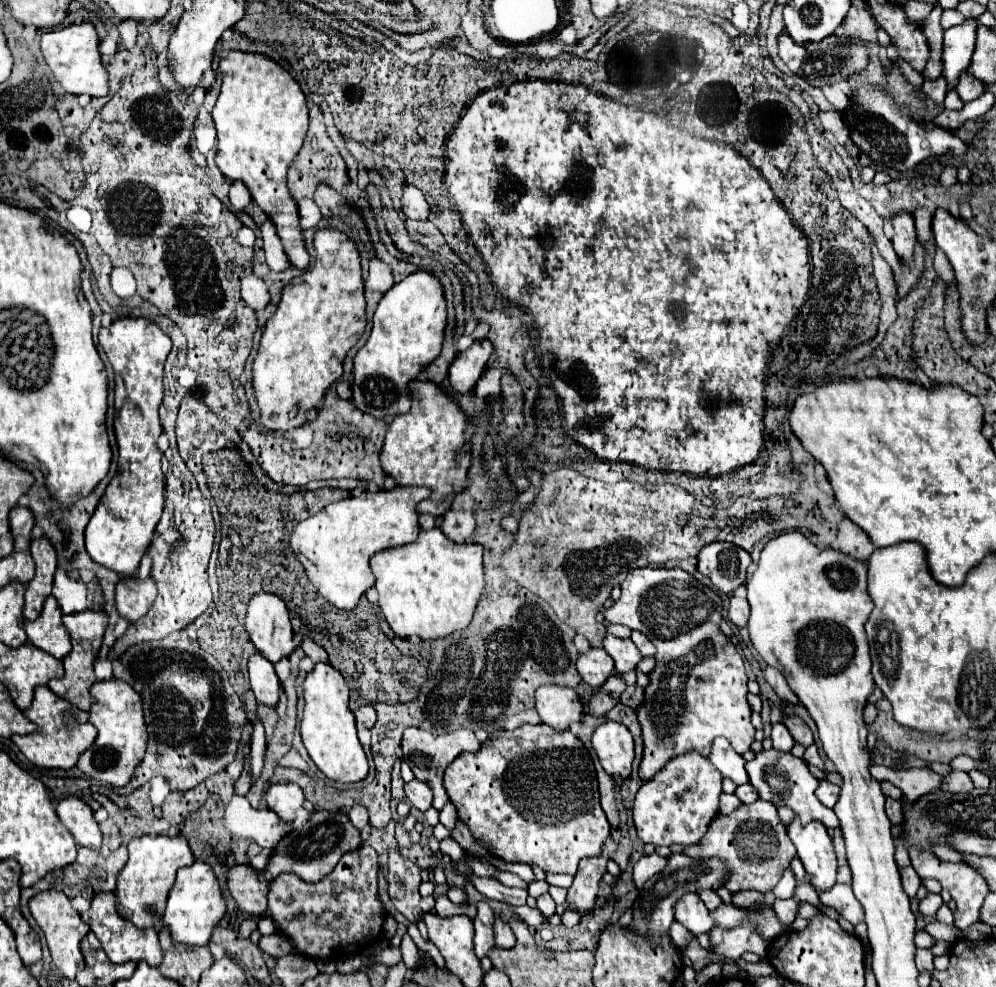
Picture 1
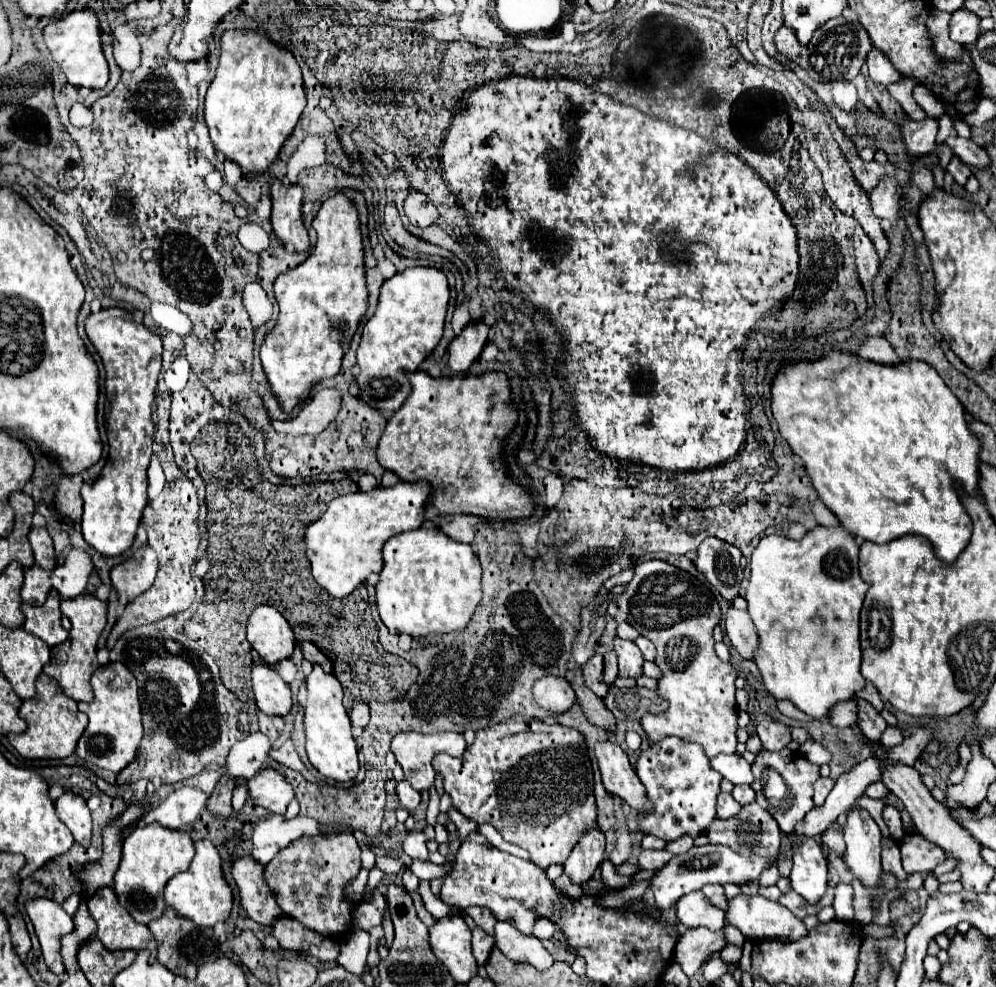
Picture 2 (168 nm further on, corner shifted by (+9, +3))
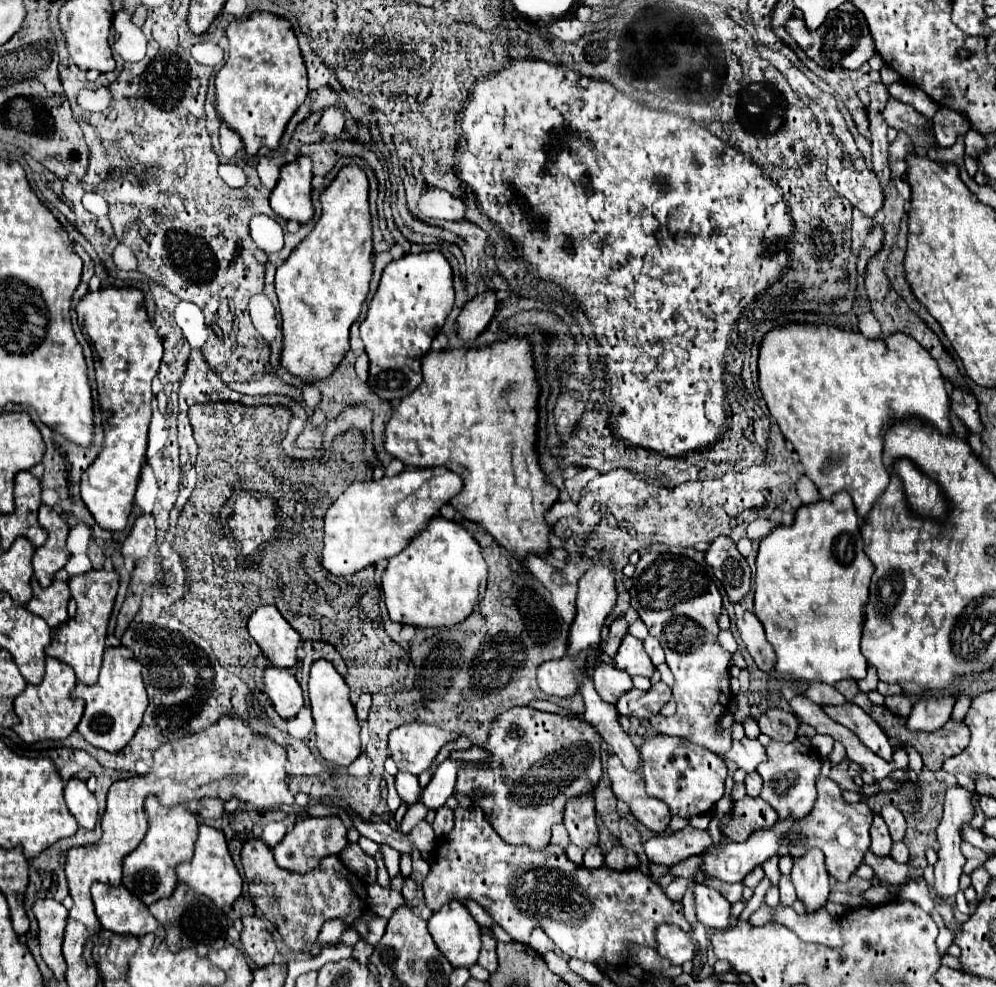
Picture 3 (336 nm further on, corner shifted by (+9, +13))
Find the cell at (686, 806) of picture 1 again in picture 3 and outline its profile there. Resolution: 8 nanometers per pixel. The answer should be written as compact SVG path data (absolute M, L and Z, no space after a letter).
M655 734L643 740L639 754L639 772L647 784L647 794L661 798L669 806L671 816L681 816L689 820L697 814L707 814L725 794L727 764L719 754L707 750L705 746L679 736Z

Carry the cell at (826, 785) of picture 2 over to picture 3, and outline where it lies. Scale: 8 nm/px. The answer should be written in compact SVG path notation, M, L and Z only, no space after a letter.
M819 776L815 806L803 818L803 830L799 830L799 834L795 834L797 838L807 836L807 840L801 846L797 846L797 850L793 850L791 856L795 858L795 854L803 854L805 848L817 846L825 854L827 872L831 876L835 876L837 880L847 880L857 870L857 866L863 862L863 854L869 850L871 820L873 820L873 816L865 802L859 802L859 806L849 806L849 803L845 802L841 796L839 784L835 784L835 780L831 780L831 778Z

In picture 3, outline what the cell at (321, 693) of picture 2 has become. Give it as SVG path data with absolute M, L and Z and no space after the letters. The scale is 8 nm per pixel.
M317 660L311 666L309 702L313 710L313 720L315 720L315 744L319 754L331 764L349 766L361 754L357 714L353 704L349 702L349 686L327 660Z

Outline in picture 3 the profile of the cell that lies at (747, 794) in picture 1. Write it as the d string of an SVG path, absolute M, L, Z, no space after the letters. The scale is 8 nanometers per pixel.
M755 772L755 774L747 774L747 778L745 778L745 788L747 788L747 794L749 794L749 796L759 796L761 784L763 784L763 780L759 778L757 772Z

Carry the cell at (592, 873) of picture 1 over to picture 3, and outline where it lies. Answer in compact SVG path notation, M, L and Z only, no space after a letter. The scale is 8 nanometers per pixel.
M591 794L583 798L573 798L565 806L565 828L569 832L571 844L587 850L599 844L599 830L595 822L595 806Z

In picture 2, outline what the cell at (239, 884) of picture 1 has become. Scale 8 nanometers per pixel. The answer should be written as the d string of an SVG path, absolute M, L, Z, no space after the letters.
M253 856L235 860L231 874L239 888L241 906L249 914L249 918L259 922L261 926L273 926L275 920L285 916L275 900L275 894L271 894L267 882L263 880L263 866Z

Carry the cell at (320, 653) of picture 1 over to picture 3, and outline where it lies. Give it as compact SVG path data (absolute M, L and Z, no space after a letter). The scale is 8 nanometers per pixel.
M313 642L313 650L317 652L317 656L319 658L325 658L325 660L329 660L335 668L337 668L337 672L339 674L345 674L345 662L343 662L343 658L335 652L335 648L331 646L331 644L327 644L327 642Z

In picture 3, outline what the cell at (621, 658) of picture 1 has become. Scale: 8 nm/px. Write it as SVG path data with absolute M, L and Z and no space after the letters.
M627 634L613 658L613 666L619 670L625 670L627 674L639 674L651 678L655 666L651 666L651 658L647 656L643 642L631 634Z

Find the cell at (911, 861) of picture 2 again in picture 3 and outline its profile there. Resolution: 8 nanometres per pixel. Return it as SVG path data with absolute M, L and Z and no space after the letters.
M895 842L893 844L893 850L891 850L891 856L897 860L897 862L909 862L911 856L909 856L909 848L905 842Z

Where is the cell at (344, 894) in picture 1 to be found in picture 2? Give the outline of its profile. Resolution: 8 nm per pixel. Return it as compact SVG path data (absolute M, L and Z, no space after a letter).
M341 832L341 834L317 834L317 836L303 836L299 840L293 840L285 850L281 850L267 866L265 866L265 880L269 888L277 894L277 902L283 908L283 912L289 918L299 920L309 930L315 930L323 936L343 938L351 932L351 904L345 900L345 884L351 882L357 872L361 870L361 848L353 834Z

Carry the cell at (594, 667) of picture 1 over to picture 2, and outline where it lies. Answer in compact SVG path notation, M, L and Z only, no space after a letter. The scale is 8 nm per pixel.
M599 652L583 666L583 674L587 688L591 688L599 698L605 698L609 694L609 684L603 682L603 656Z

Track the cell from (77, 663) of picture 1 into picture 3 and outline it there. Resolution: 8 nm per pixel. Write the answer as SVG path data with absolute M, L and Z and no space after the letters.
M91 570L87 574L71 578L69 590L77 602L77 616L51 632L51 644L45 650L47 656L59 658L61 662L69 664L75 670L77 680L87 684L87 686L93 686L97 682L97 676L99 676L101 656L105 650L107 622L109 622L109 616L113 610L117 588L119 588L119 576L115 570L111 570L111 572Z

